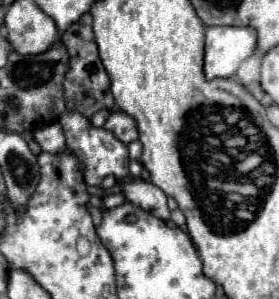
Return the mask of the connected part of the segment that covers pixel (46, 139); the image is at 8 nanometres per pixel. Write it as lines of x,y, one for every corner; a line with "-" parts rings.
52,122
46,128
38,128
34,132
34,140
48,154
68,152
68,144
66,144
66,138
64,138
64,130
62,130
62,126
58,122

